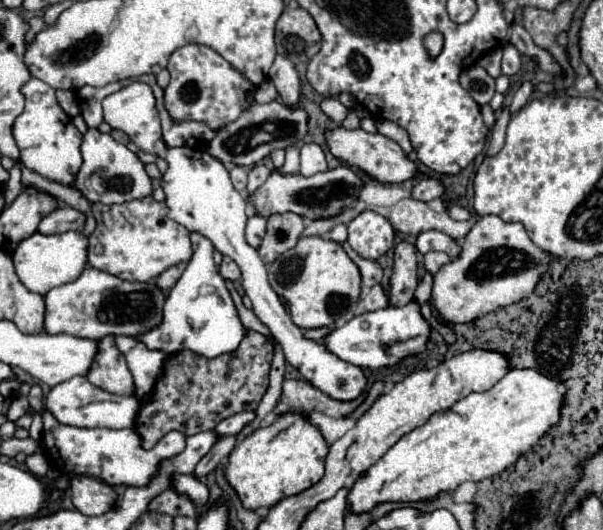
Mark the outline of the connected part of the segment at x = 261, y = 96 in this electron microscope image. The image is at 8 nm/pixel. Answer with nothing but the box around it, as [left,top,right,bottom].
[254,80,278,104]

